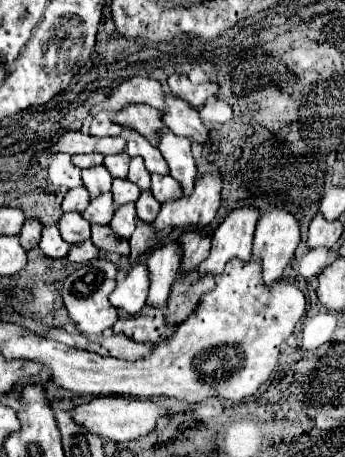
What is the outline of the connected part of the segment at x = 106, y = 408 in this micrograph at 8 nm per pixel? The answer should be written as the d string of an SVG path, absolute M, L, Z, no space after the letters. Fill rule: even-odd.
M97 397L89 403L75 407L71 411L71 417L77 425L87 427L87 431L93 435L99 435L111 441L131 441L131 439L151 433L157 427L157 421L165 417L165 409L157 401L129 399L129 397Z

